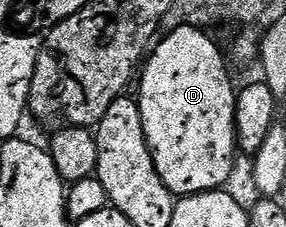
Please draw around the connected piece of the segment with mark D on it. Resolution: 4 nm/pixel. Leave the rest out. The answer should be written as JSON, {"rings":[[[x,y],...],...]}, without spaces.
{"rings":[[[174,26],[169,30],[171,32],[166,37],[163,35],[153,45],[141,69],[136,99],[140,106],[140,118],[144,122],[146,144],[150,148],[156,170],[164,186],[168,186],[175,197],[181,198],[195,196],[197,192],[221,189],[225,185],[222,183],[234,172],[236,87],[230,81],[230,72],[226,69],[225,58],[222,57],[223,49],[215,44],[213,35],[200,28],[185,26]]]}

